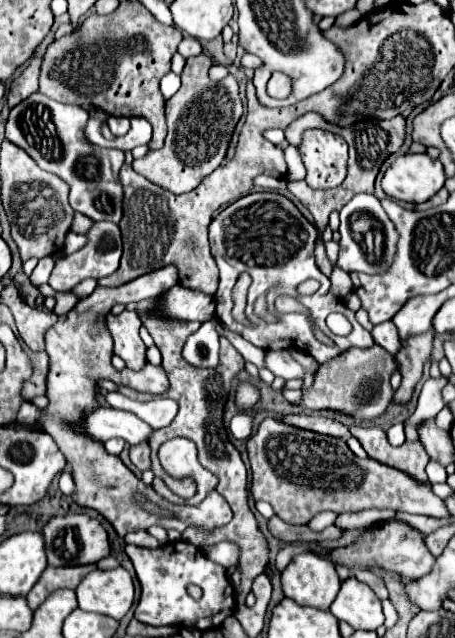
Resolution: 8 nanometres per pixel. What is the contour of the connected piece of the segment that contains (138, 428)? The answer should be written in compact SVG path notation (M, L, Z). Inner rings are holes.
M105 405L85 413L85 417L79 423L73 423L73 425L65 423L65 427L69 427L75 433L81 433L93 441L99 441L99 443L105 443L113 437L121 437L129 445L147 441L149 433L153 431L145 421L141 421L133 413L105 407Z

